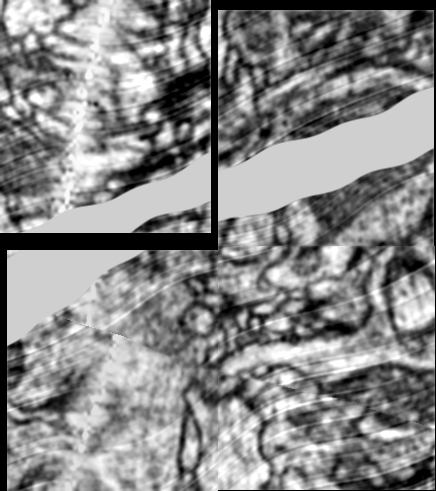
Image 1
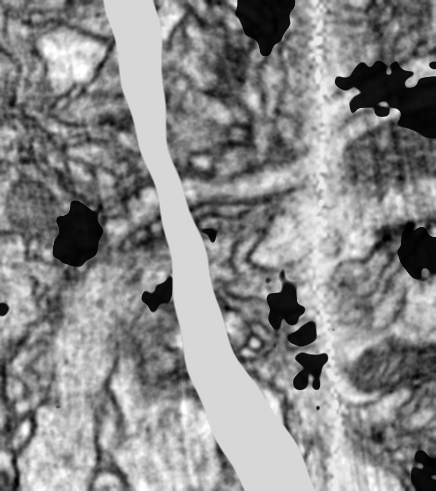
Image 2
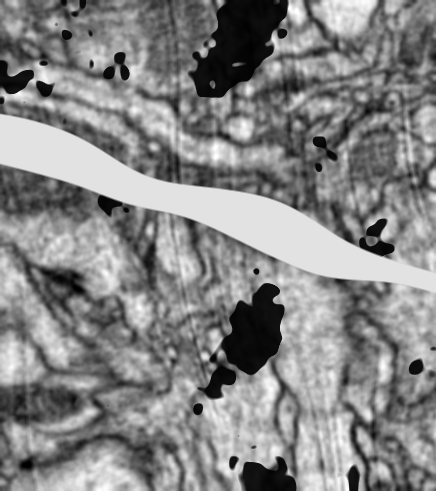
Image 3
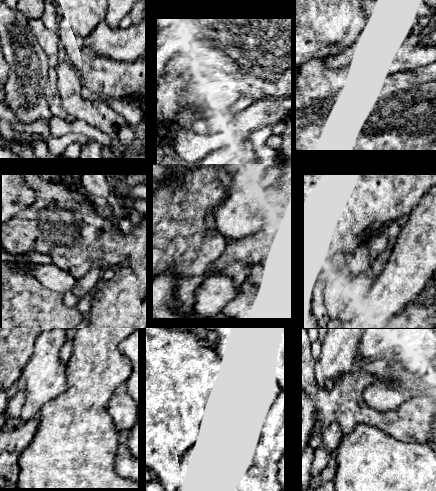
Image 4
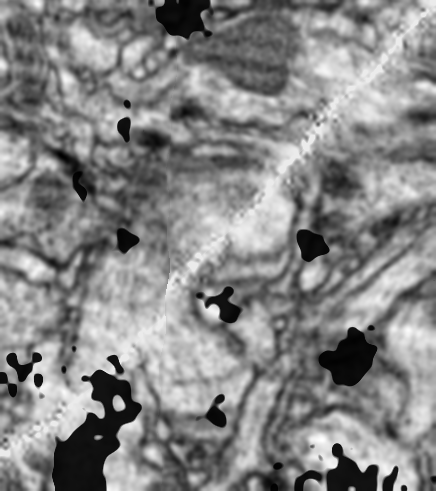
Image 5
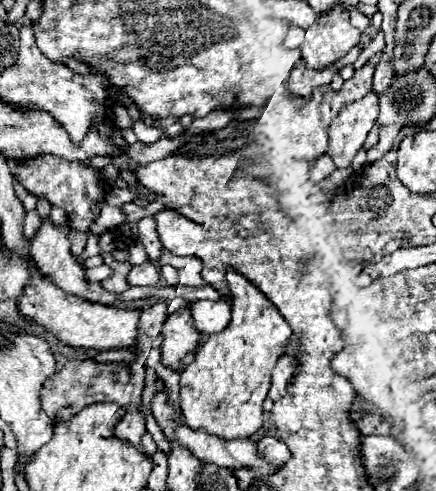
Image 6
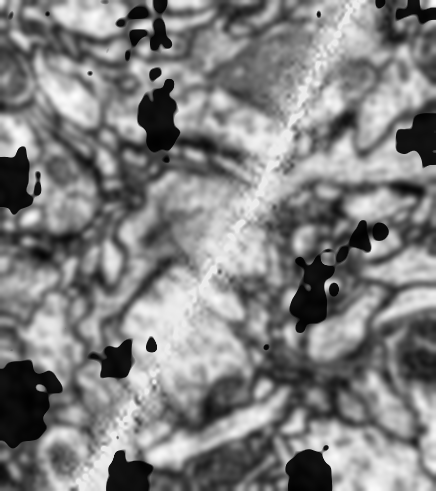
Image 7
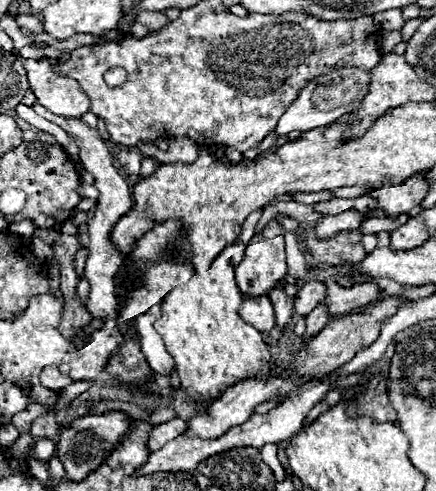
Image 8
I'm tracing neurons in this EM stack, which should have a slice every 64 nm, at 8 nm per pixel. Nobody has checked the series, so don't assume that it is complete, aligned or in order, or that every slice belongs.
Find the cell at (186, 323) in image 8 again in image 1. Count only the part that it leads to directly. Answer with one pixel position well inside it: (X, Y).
(226, 468)

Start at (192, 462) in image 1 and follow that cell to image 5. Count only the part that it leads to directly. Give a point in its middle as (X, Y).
(144, 396)

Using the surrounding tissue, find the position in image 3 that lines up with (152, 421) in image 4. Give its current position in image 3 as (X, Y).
(266, 420)

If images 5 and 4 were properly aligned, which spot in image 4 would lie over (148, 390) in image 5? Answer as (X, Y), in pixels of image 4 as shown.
(128, 401)

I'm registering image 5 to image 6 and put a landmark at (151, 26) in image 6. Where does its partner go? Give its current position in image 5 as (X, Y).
(271, 55)

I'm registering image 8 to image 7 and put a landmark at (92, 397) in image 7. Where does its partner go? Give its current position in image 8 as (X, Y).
(116, 384)

